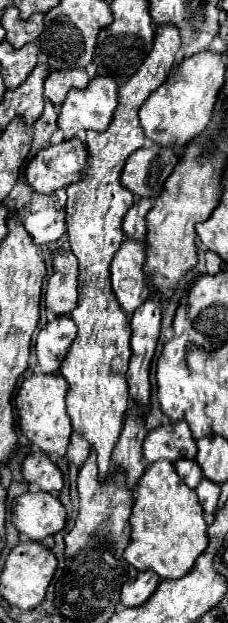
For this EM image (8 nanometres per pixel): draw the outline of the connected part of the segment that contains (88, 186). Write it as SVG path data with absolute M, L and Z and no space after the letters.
M156 27L154 47L148 53L144 65L120 87L120 105L118 111L114 111L114 121L104 133L88 131L86 145L90 151L90 163L84 179L66 187L66 233L72 253L78 257L80 275L78 307L70 313L70 317L78 325L78 335L70 345L66 359L62 361L60 371L70 385L66 409L72 419L72 427L82 431L88 443L96 449L100 477L106 477L110 471L110 455L114 443L118 441L130 405L126 383L126 371L130 361L130 319L126 311L118 307L118 299L112 291L110 263L124 241L122 215L126 215L136 199L134 195L130 195L130 191L126 191L126 187L122 187L122 183L118 183L118 175L122 175L122 167L128 155L132 155L132 151L144 147L146 143L138 111L142 103L150 97L150 93L166 81L180 49L182 39L178 35L178 27Z

